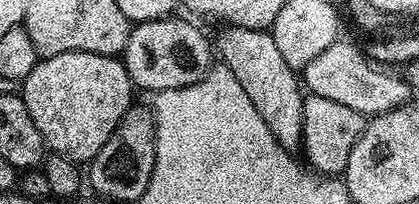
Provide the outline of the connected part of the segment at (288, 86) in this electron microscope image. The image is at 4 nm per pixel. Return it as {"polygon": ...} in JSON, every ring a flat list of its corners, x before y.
{"polygon":[[225,26,221,31,224,32,214,39,219,62,238,77,242,89,246,89,246,97,254,101,254,109,258,109,262,121,266,121,266,129,270,129,284,147,299,148,304,138,302,109,306,95,297,72,286,65,278,45,274,45,274,37,267,30,255,31,245,27]]}

